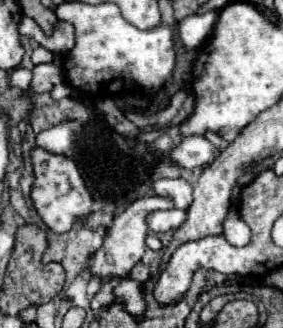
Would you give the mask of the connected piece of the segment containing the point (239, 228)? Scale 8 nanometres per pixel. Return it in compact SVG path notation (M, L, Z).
M230 209L226 221L224 221L224 237L234 247L244 247L250 241L250 227L242 221L238 215L238 209Z

